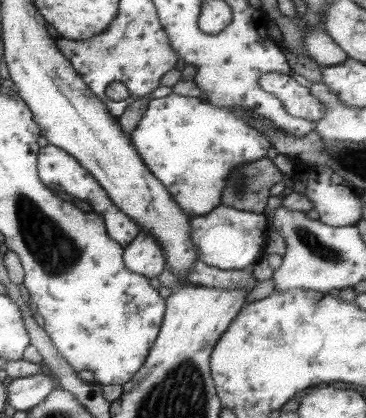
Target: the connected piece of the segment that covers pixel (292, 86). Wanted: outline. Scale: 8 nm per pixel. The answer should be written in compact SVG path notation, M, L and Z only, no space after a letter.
M276 72L264 74L258 80L258 88L272 94L282 104L286 114L292 118L302 118L306 122L318 122L322 120L326 112L324 106L310 94L308 88L296 84L286 74L276 74Z

